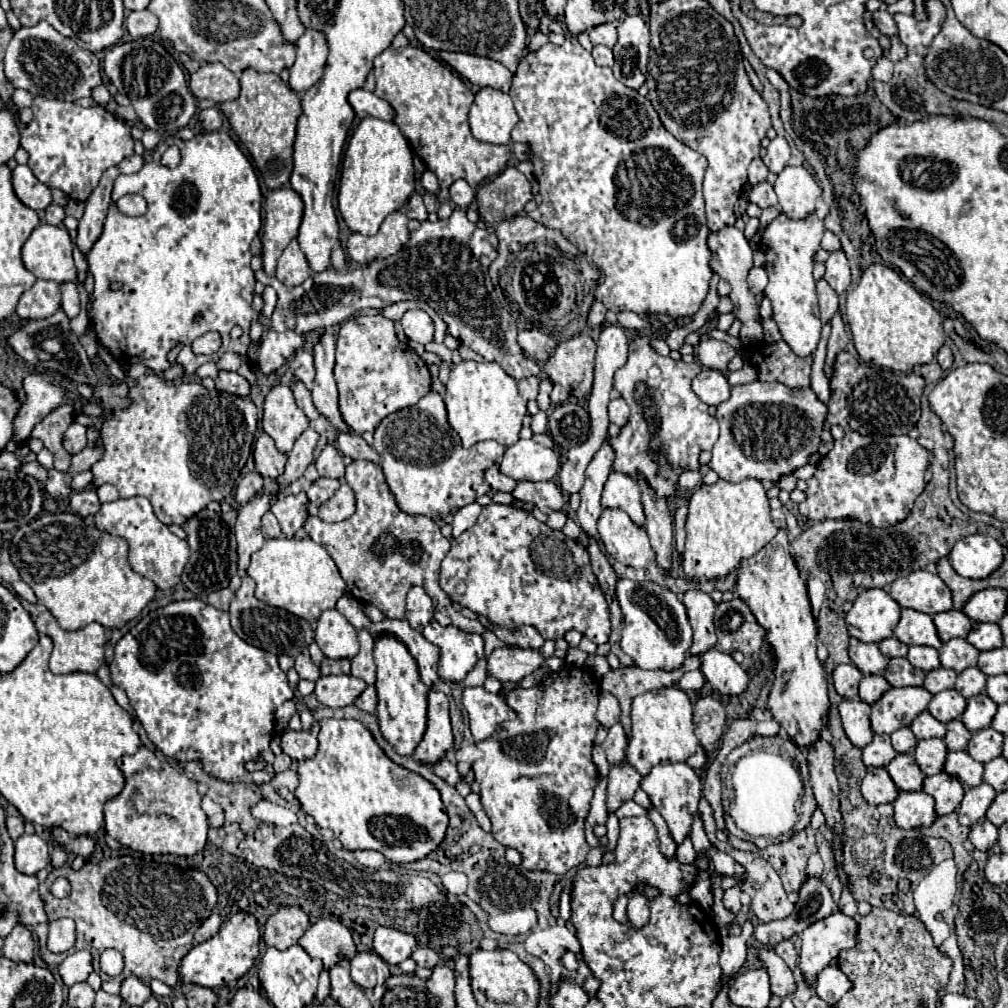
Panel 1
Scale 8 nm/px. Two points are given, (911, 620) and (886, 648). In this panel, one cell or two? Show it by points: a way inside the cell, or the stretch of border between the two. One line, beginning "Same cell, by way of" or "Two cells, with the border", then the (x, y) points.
Two cells, with the border (894, 636), (895, 639), (898, 639), (899, 641), (901, 641), (901, 643), (904, 643), (905, 645), (909, 646)

